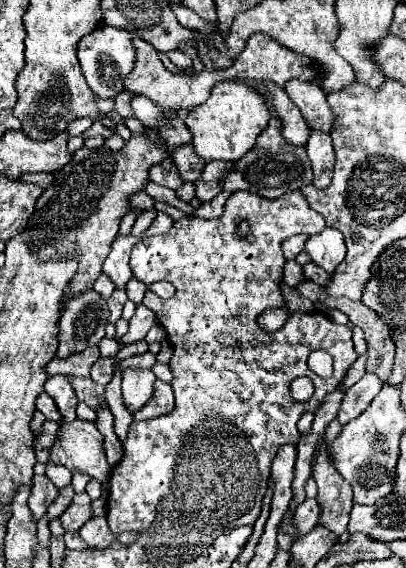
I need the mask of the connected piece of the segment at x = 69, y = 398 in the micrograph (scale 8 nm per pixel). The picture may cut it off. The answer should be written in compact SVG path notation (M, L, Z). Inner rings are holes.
M53 375L47 379L45 383L45 393L49 393L53 397L53 401L57 403L57 409L61 411L63 421L73 421L75 415L75 407L77 407L77 395L71 387L69 375Z

